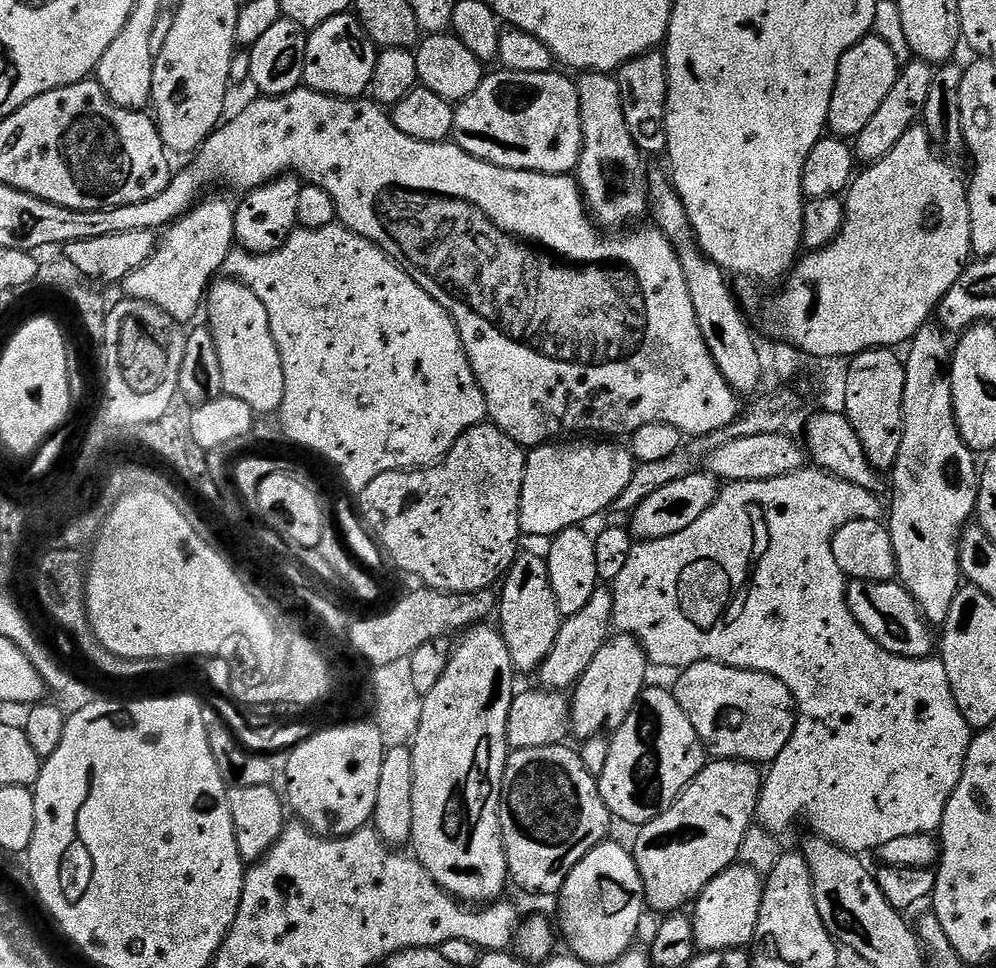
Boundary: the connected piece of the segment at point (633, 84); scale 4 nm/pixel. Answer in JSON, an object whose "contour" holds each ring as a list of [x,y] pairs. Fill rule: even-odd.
{"contour":[[[660,50],[644,52],[617,68],[615,73],[618,90],[622,94],[622,114],[626,114],[626,130],[649,157],[667,153],[668,136],[664,133],[664,116],[668,112],[668,71],[664,53]]]}

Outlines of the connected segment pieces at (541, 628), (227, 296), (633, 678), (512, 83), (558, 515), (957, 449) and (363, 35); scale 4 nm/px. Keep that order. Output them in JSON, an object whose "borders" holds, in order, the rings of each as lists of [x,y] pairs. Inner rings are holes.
{"borders":[[[[521,551],[508,569],[498,594],[498,627],[504,635],[510,658],[517,673],[535,673],[554,650],[554,638],[562,623],[560,607],[550,586],[548,561],[543,555]],[[502,589],[504,590],[502,591]]],[[[220,278],[209,287],[206,293],[206,312],[207,308],[206,324],[212,330],[212,337],[218,350],[218,362],[222,362],[224,392],[246,402],[253,413],[279,413],[282,398],[286,394],[286,374],[282,370],[282,358],[278,354],[274,334],[270,334],[270,314],[266,314],[266,306],[262,306],[262,298],[258,298],[254,290],[250,290],[238,280]]],[[[616,634],[609,638],[602,646],[602,650],[598,650],[594,662],[590,662],[586,674],[582,674],[582,678],[571,693],[571,735],[577,736],[580,740],[588,740],[599,732],[607,733],[609,730],[620,728],[622,722],[626,722],[630,710],[634,710],[641,692],[649,683],[648,671],[648,656],[635,636]]],[[[496,70],[496,73],[485,75],[484,81],[478,86],[478,90],[474,90],[474,94],[470,94],[470,98],[459,101],[455,105],[454,126],[452,127],[452,136],[454,143],[462,150],[469,152],[474,158],[490,162],[494,166],[502,166],[503,168],[513,168],[514,170],[523,170],[523,172],[545,172],[551,176],[562,176],[572,174],[577,171],[580,162],[580,151],[584,145],[582,138],[582,122],[580,121],[580,103],[578,102],[578,90],[575,83],[564,76],[559,76],[559,71],[553,70],[546,74],[518,74],[517,72],[506,72]]],[[[584,438],[581,444],[568,444],[572,442],[549,442],[540,445],[538,448],[533,448],[527,453],[524,462],[524,477],[522,478],[522,498],[520,499],[520,530],[525,537],[528,536],[545,536],[545,538],[551,538],[560,532],[564,532],[567,528],[575,528],[577,526],[583,525],[585,522],[583,520],[592,520],[595,518],[599,512],[604,512],[613,507],[615,500],[624,490],[626,486],[630,485],[631,478],[635,473],[637,468],[637,461],[632,459],[631,451],[627,447],[624,448],[623,443],[620,442],[596,442],[600,444],[591,444],[591,439]]],[[[929,322],[920,327],[916,337],[907,345],[908,356],[906,355],[904,360],[906,390],[902,398],[902,446],[898,450],[896,465],[890,470],[892,508],[890,504],[890,511],[886,516],[890,542],[894,546],[899,583],[903,584],[904,589],[916,600],[920,613],[933,626],[944,625],[950,614],[950,606],[954,606],[954,598],[962,587],[958,562],[959,535],[973,519],[978,491],[978,460],[972,449],[966,446],[966,442],[962,442],[954,418],[950,375],[953,349],[950,347],[950,340],[948,344],[947,339],[949,340],[949,337],[943,328]]],[[[356,14],[335,16],[307,33],[303,87],[343,100],[363,97],[372,87],[378,48]]]]}

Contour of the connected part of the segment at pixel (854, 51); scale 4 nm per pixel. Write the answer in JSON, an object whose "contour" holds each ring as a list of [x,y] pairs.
{"contour":[[[874,34],[863,36],[853,48],[846,50],[846,54],[841,58],[840,65],[836,71],[836,81],[834,82],[834,92],[830,98],[830,108],[828,110],[827,131],[836,138],[855,138],[874,118],[874,110],[882,106],[882,98],[894,86],[894,82],[900,77],[902,67],[897,53],[882,42]]]}

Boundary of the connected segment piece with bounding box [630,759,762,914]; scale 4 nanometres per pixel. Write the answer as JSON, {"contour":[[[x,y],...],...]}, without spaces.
{"contour":[[[713,759],[705,763],[670,810],[637,831],[636,845],[631,845],[630,851],[642,874],[644,898],[651,911],[669,914],[687,909],[711,880],[740,860],[742,842],[757,819],[761,783],[757,765]]]}

